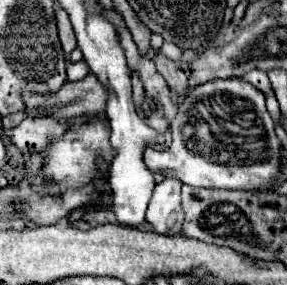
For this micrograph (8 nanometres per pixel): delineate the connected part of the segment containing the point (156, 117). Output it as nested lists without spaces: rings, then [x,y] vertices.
[[[153,110],[153,112],[151,112],[151,118],[147,118],[147,124],[149,124],[151,128],[157,128],[157,132],[161,132],[161,134],[169,128],[169,124],[167,124],[167,120],[163,118],[161,110]]]

